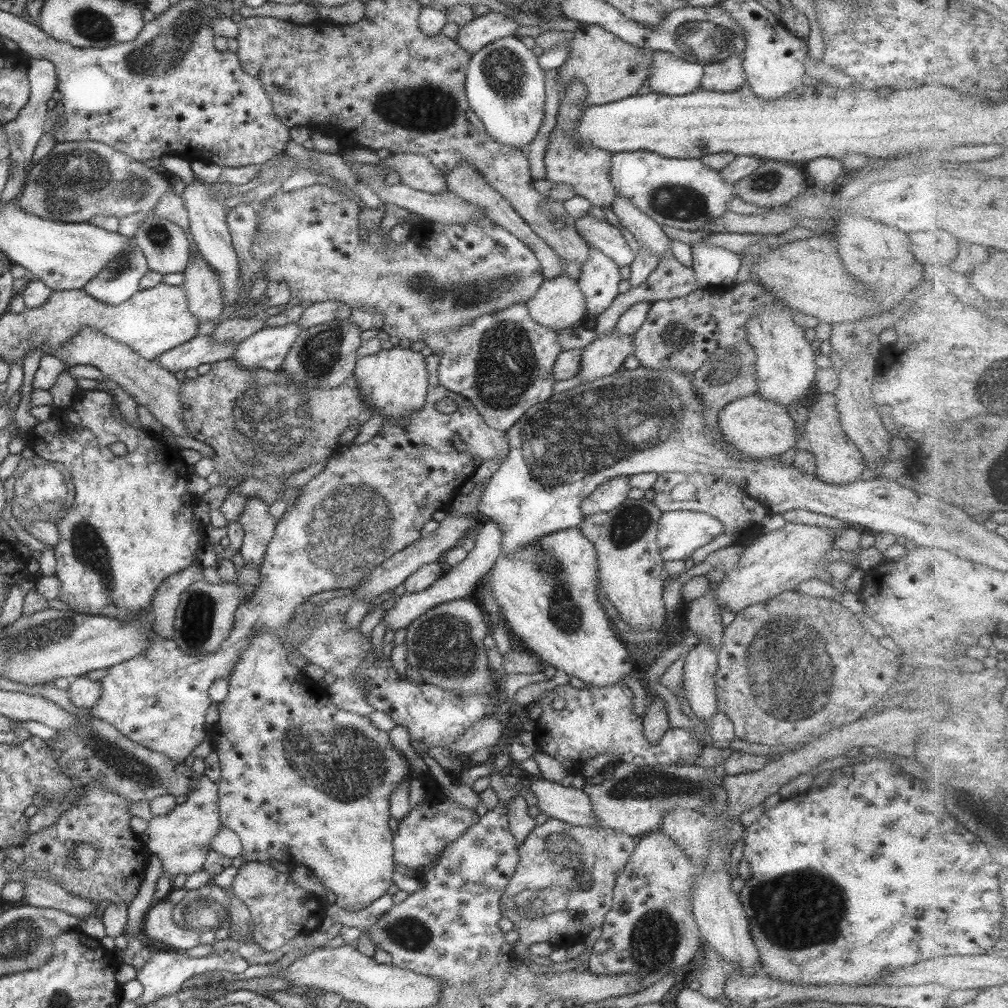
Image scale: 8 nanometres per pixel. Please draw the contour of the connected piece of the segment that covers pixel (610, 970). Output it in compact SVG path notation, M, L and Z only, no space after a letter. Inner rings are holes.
M662 830L652 831L642 837L630 855L624 870L616 879L613 892L613 905L607 912L602 936L592 947L589 972L594 975L629 975L637 977L641 991L647 990L675 969L688 965L694 959L702 944L702 937L696 918L692 912L690 888L698 876L700 867L688 859L688 855Z

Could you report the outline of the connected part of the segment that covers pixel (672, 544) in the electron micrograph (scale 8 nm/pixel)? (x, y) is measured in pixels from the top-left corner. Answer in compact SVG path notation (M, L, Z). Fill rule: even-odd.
M676 511L661 514L657 545L665 561L686 560L702 546L723 535L722 524L708 513Z

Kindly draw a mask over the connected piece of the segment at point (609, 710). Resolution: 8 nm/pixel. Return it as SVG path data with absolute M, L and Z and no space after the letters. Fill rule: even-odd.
M616 681L610 683L606 687L598 687L598 685L586 685L585 688L576 689L570 683L562 684L554 687L552 691L542 693L538 697L537 703L542 706L542 714L540 718L531 725L534 736L534 742L539 750L549 754L558 759L564 768L580 768L584 767L590 759L600 755L604 751L610 751L616 755L616 760L622 761L626 764L631 764L637 767L656 766L656 765L676 765L676 764L695 764L700 754L700 744L695 739L692 739L690 732L682 728L671 728L665 735L662 744L650 744L643 734L643 718L634 715L633 710L633 697L632 689L624 683L624 681ZM555 698L564 698L566 705L561 710L555 710L552 706L552 701Z

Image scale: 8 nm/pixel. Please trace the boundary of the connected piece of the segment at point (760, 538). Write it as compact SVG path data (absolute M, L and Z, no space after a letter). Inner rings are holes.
M792 522L767 534L759 532L754 542L742 551L738 565L728 571L713 590L717 606L737 613L748 606L766 603L786 590L796 590L808 579L816 578L828 583L831 577L824 566L824 555L834 548L836 539L838 536L828 528Z

